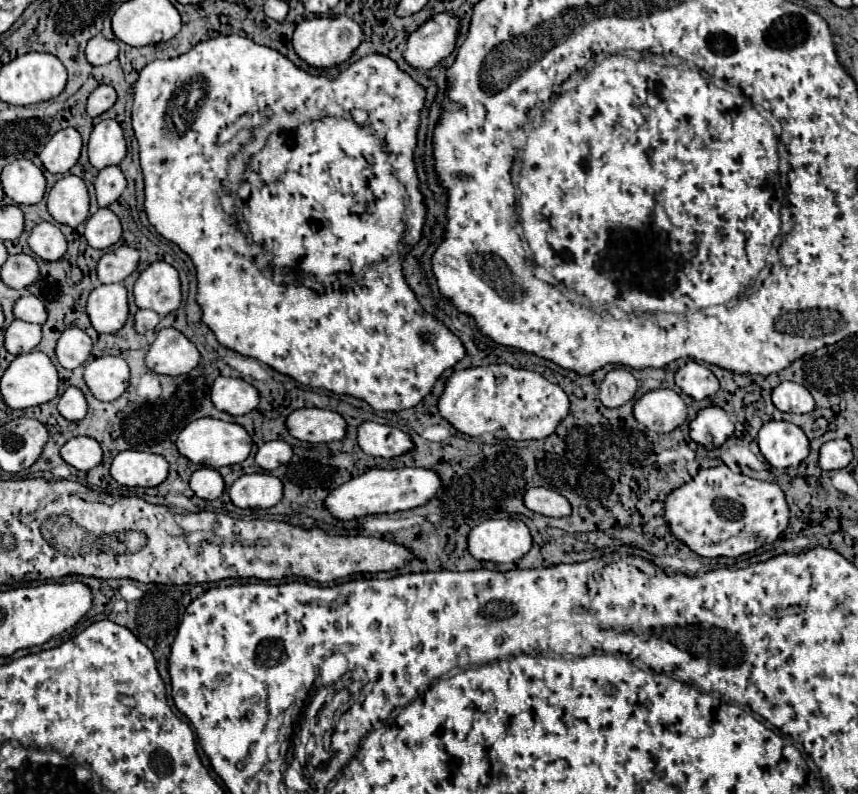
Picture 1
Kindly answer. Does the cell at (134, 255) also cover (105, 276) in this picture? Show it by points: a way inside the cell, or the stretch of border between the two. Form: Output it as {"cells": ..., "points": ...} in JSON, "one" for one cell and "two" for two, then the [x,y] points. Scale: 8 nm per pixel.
{"cells":"one","points":[[124,273]]}

